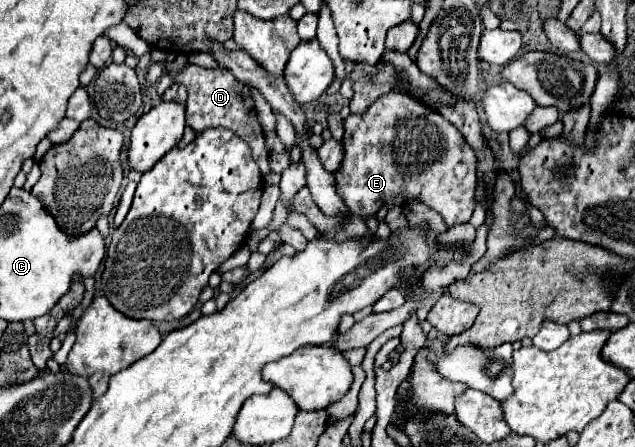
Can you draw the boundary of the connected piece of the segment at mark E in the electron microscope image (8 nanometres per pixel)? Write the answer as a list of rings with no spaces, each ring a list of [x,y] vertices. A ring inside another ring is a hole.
[[[394,88],[380,96],[364,114],[350,114],[344,118],[344,160],[334,172],[336,192],[344,198],[348,210],[364,218],[376,214],[380,204],[392,206],[394,202],[420,198],[432,210],[436,210],[448,226],[468,222],[474,212],[474,190],[476,190],[476,152],[468,146],[464,136],[444,116],[418,102],[414,94],[402,88]]]

